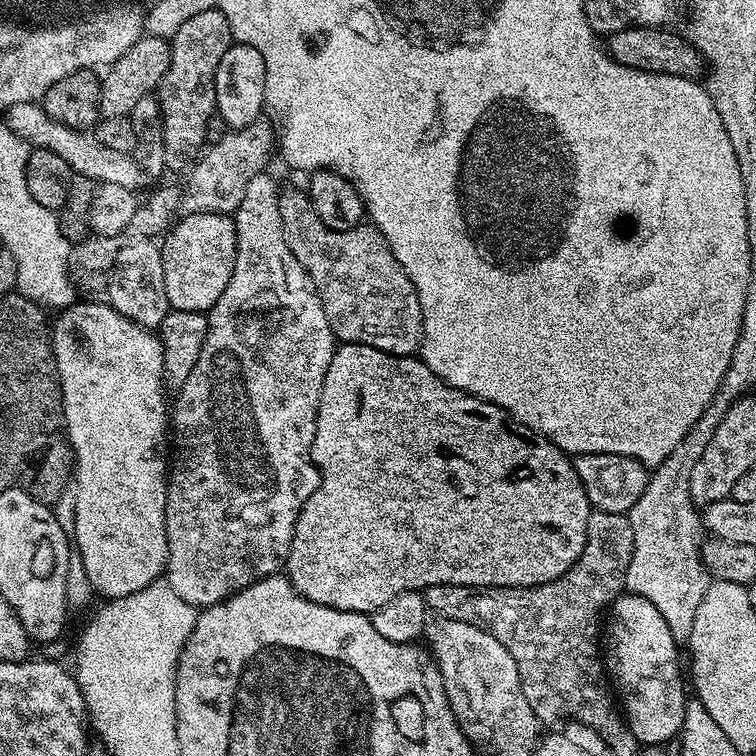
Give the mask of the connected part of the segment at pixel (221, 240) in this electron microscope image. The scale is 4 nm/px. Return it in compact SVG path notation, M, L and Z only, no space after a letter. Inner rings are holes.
M195 212L189 216L181 215L172 224L170 231L163 237L162 247L162 278L166 282L166 298L168 299L169 309L194 310L195 312L207 313L222 298L222 290L230 283L230 274L234 274L234 258L236 257L236 222L227 212Z

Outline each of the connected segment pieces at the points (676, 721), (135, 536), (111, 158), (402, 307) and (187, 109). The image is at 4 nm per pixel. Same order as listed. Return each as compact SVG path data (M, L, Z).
M621 594L612 601L606 620L606 672L614 685L624 723L642 746L664 744L679 737L684 721L686 676L680 673L680 652L676 648L678 641L670 634L670 626L666 626L654 602L631 594Z
M77 302L68 305L59 313L57 320L53 319L50 324L50 335L52 337L52 350L56 355L57 370L60 375L61 398L64 408L64 427L68 443L72 446L72 454L74 457L74 493L77 496L77 510L74 513L75 529L74 529L74 547L78 550L78 554L82 554L82 566L86 566L86 578L90 578L90 586L93 593L97 597L103 598L105 601L117 600L118 598L126 598L126 594L134 594L138 590L142 590L146 586L157 583L165 575L166 565L168 562L168 539L166 538L166 502L168 501L168 474L170 471L170 456L164 447L167 449L170 444L170 400L164 397L166 393L166 385L164 382L164 367L162 366L162 346L160 345L160 337L153 329L144 328L138 322L134 322L130 318L126 318L122 314L118 314L118 310L114 310L112 305L107 302L101 304L83 304Z
M39 103L15 104L10 106L6 113L6 122L14 134L18 134L32 148L50 150L63 158L77 176L95 182L97 185L113 184L114 186L126 186L127 188L139 189L139 184L146 180L140 165L129 154L118 154L118 150L109 150L102 146L91 131L80 132L77 128L62 126L54 118L50 118L44 112Z
M296 188L283 189L280 213L286 246L310 274L337 341L374 346L395 356L421 351L424 319L416 288L375 226L361 222L346 230L325 228L316 217L307 191Z
M211 8L194 14L194 18L186 18L186 22L182 22L170 38L170 43L170 66L158 89L162 110L162 142L166 154L164 167L169 173L183 173L196 163L205 147L206 122L216 111L214 78L218 62L222 62L222 54L226 54L234 41L226 15L218 14Z

